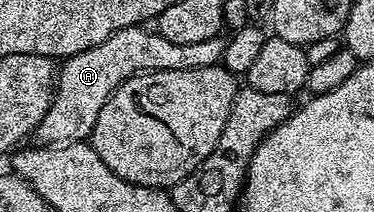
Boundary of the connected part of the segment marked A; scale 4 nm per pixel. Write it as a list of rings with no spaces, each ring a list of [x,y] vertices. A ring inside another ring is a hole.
[[[136,26],[125,30],[117,30],[117,34],[105,38],[105,42],[101,42],[97,46],[89,46],[89,50],[81,50],[81,54],[73,54],[62,61],[63,66],[61,64],[57,72],[52,104],[48,108],[48,113],[45,114],[40,124],[33,131],[34,139],[39,139],[36,141],[40,145],[73,144],[86,141],[97,122],[97,114],[101,114],[101,106],[105,106],[105,102],[109,102],[111,95],[129,78],[142,76],[144,72],[189,70],[201,66],[213,66],[222,61],[223,45],[225,43],[222,35],[209,38],[205,42],[178,44],[177,42],[169,42],[169,38],[162,36],[159,31],[151,29],[150,32],[149,29],[150,27],[147,26]]]

